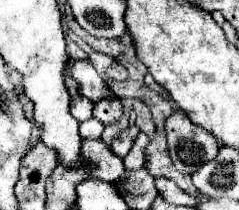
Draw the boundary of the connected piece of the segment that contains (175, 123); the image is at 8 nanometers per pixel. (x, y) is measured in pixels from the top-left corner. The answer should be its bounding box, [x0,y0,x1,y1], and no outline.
[166,111,218,175]

